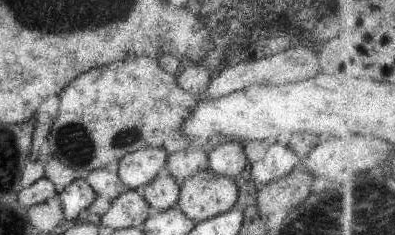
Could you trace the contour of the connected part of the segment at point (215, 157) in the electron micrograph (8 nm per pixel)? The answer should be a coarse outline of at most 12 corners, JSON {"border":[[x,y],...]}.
{"border":[[243,143],[215,146],[206,154],[208,169],[234,178],[248,160]]}

